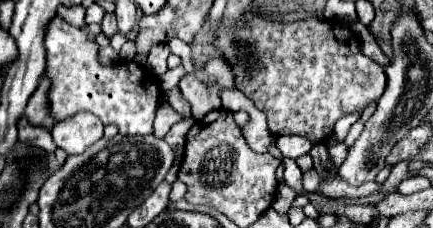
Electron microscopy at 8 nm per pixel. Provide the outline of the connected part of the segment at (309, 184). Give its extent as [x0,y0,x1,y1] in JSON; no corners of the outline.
[303,169,321,191]

